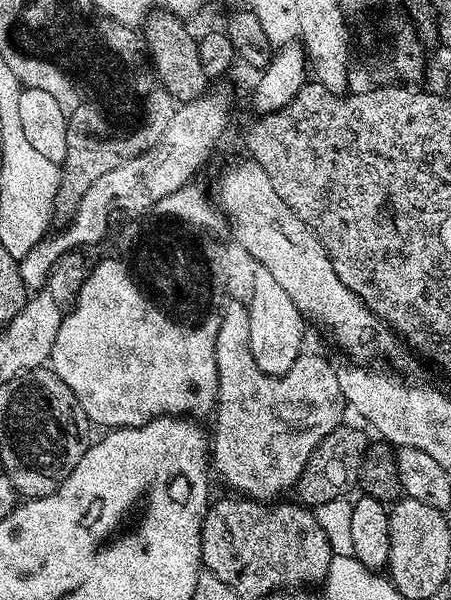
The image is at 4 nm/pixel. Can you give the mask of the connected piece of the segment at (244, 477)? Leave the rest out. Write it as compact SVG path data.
M243 301L226 303L224 318L219 319L219 324L220 327L216 333L216 367L218 368L218 388L216 389L216 408L214 411L216 431L213 429L210 434L210 458L214 463L214 470L217 470L236 489L233 491L237 495L253 500L270 500L266 498L276 498L283 490L291 491L295 487L298 476L302 476L302 468L306 468L306 460L310 460L314 448L318 448L318 444L323 438L330 436L330 432L334 432L345 421L346 403L342 388L338 384L337 367L335 365L331 366L326 359L319 358L316 354L304 352L285 374L279 376L267 374L262 372L262 368L258 368L258 360L254 360L254 352L250 346L250 316L248 315L247 305Z

